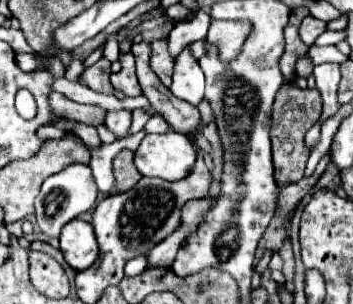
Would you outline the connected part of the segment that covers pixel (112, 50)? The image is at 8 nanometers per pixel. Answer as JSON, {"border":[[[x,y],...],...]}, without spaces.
{"border":[[[115,33],[107,39],[107,47],[103,51],[103,59],[107,61],[117,61],[119,57],[119,45],[117,45],[117,39],[115,39]]]}

